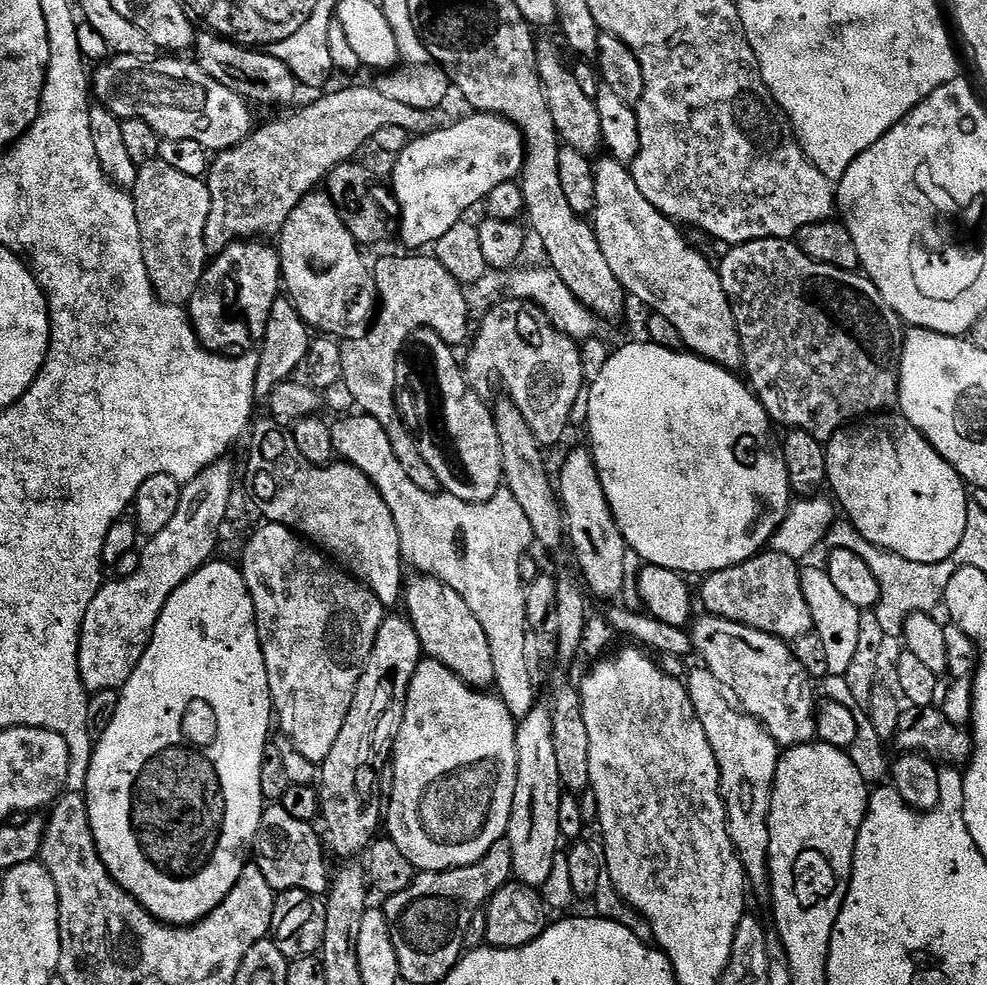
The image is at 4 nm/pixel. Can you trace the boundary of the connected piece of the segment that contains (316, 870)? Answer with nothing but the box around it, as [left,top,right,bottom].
[254,806,330,892]

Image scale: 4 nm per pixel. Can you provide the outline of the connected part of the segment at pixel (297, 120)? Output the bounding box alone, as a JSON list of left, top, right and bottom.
[204,87,433,254]

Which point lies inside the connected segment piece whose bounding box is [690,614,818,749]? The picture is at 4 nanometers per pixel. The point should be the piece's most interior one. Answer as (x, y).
(770, 685)

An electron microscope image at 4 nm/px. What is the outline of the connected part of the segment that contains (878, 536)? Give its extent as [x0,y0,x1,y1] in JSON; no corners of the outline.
[826,414,970,563]

